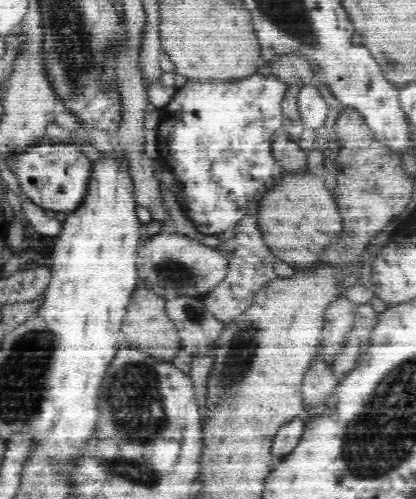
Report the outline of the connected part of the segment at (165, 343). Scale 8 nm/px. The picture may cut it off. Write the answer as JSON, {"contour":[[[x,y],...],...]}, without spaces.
{"contour":[[[150,287],[136,288],[127,308],[122,331],[125,333],[127,345],[137,348],[157,361],[172,363],[177,353],[184,349],[178,327],[170,318],[167,300],[157,295]]]}

